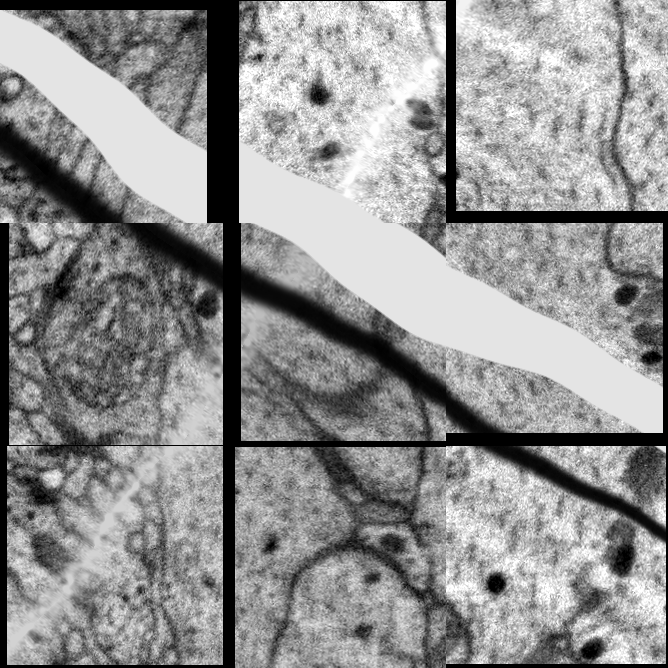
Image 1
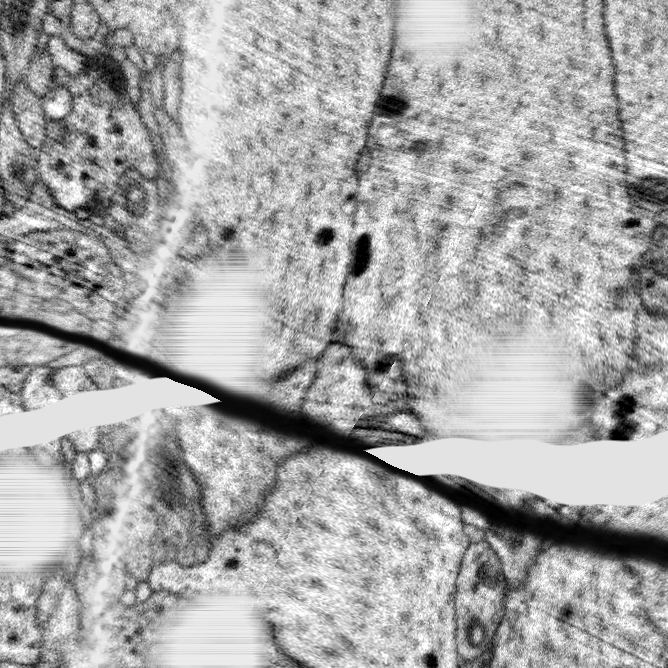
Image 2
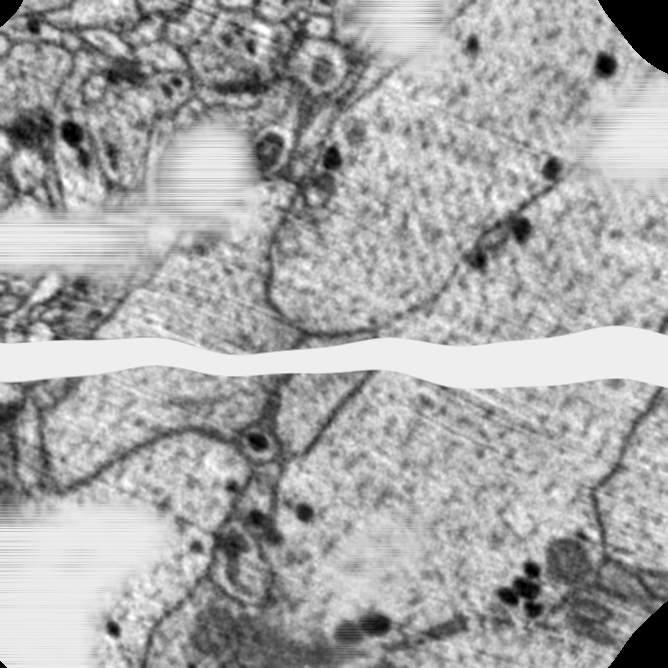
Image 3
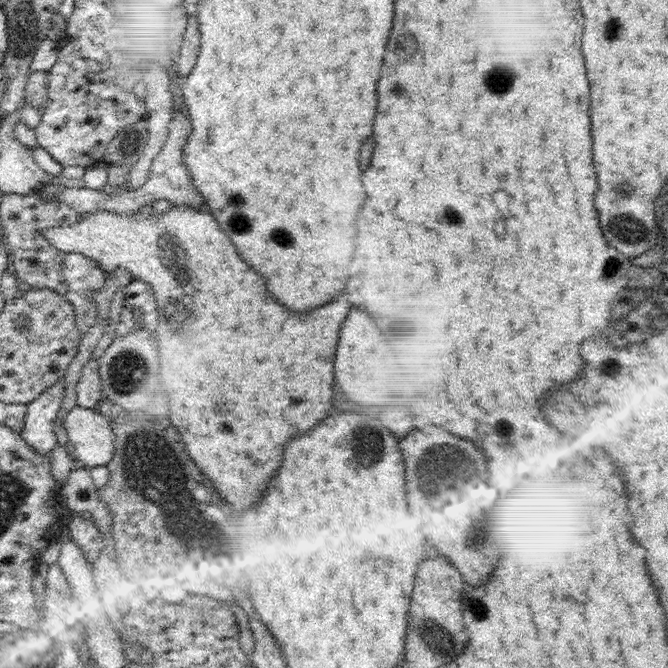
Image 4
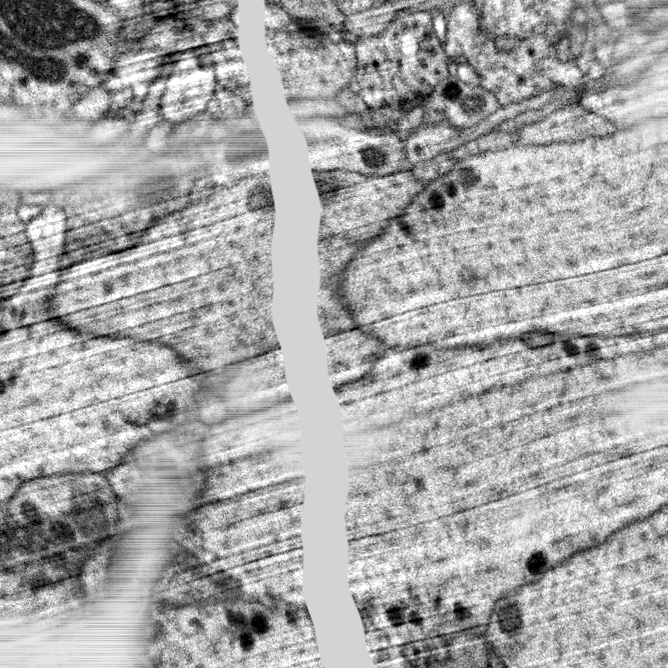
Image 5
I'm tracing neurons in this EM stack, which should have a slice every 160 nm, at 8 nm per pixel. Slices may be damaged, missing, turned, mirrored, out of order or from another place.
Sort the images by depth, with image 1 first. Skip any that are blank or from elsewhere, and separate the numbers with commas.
1, 3, 5, 2, 4

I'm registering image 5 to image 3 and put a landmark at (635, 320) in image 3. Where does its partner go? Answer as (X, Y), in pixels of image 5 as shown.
(610, 495)

